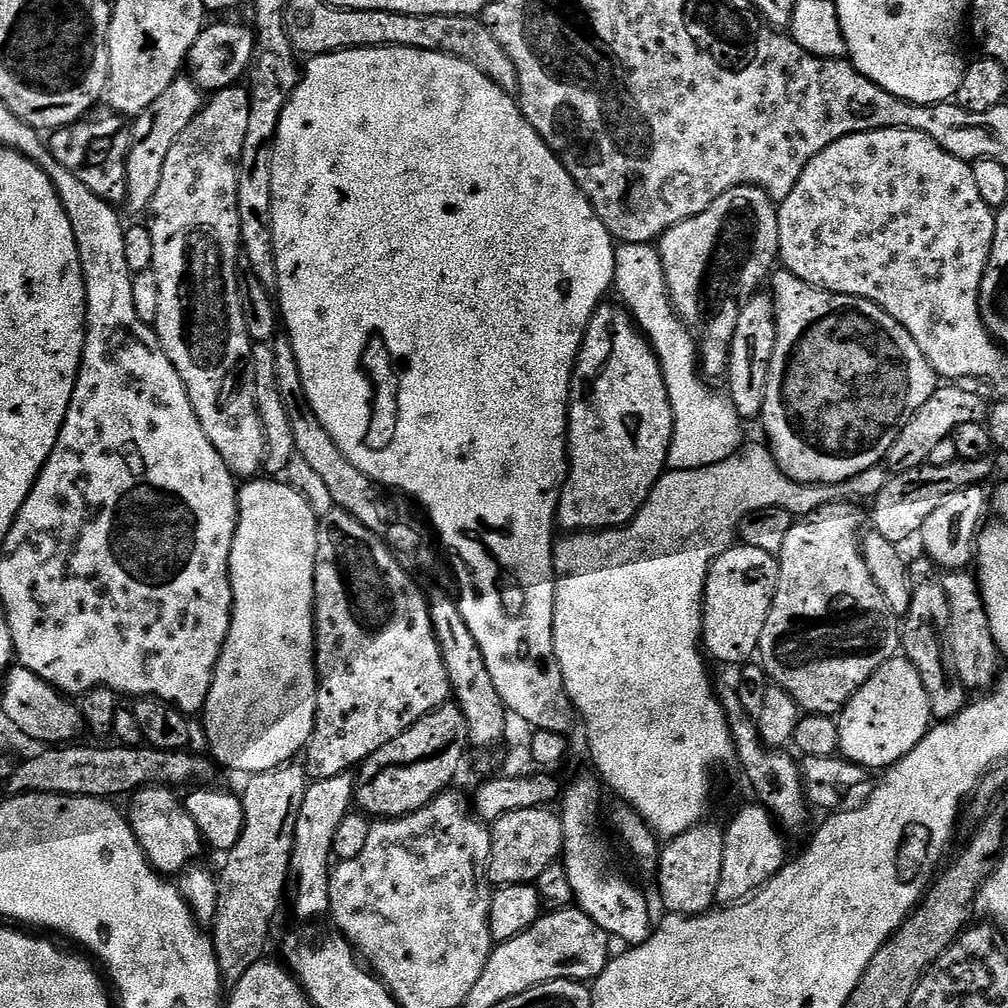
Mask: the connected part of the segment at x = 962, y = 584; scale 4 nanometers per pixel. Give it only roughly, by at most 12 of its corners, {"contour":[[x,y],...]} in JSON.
{"contour":[[971,571],[943,577],[948,641],[965,688],[991,689],[1002,671]]}

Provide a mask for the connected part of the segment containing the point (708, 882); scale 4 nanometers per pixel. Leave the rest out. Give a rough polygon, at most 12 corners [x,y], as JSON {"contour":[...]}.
{"contour":[[701,822],[660,849],[669,913],[716,904],[724,828]]}

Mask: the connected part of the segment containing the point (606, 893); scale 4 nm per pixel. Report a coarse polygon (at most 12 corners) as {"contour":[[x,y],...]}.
{"contour":[[580,776],[558,807],[575,907],[613,941],[646,942],[647,898],[600,829],[602,784]]}

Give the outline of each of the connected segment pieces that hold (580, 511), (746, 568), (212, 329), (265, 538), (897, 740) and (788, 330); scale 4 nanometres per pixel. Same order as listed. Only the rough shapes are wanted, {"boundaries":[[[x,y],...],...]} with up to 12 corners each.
{"boundaries":[[[619,303],[584,331],[556,504],[623,528],[668,462],[656,352]],[[743,542],[712,561],[703,647],[757,655],[780,561]],[[247,87],[166,154],[156,337],[237,478],[264,463],[236,281]],[[252,478],[204,703],[217,765],[293,763],[316,721],[318,517]],[[888,660],[839,713],[839,755],[887,770],[933,727],[926,686]],[[771,273],[762,413],[803,484],[877,467],[938,387],[861,296]]]}

